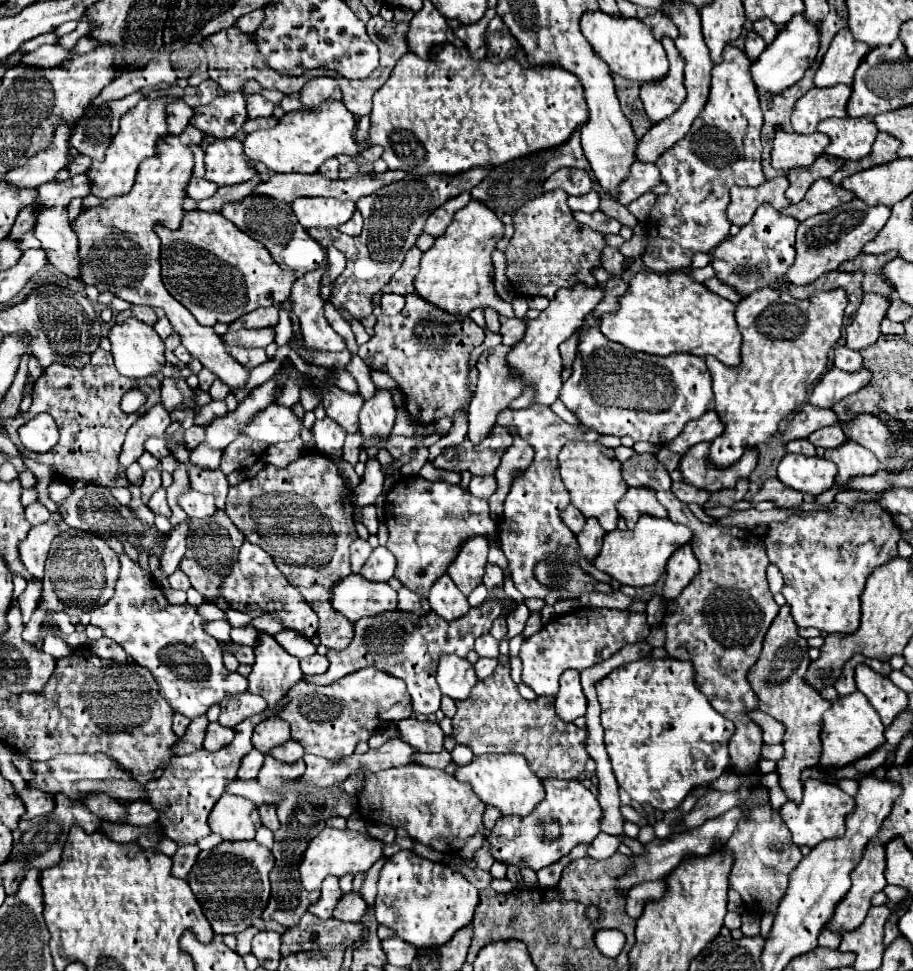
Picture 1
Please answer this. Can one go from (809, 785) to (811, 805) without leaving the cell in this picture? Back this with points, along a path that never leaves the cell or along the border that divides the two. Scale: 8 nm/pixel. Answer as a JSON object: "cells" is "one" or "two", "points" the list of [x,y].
{"cells":"one","points":[[811,795]]}

